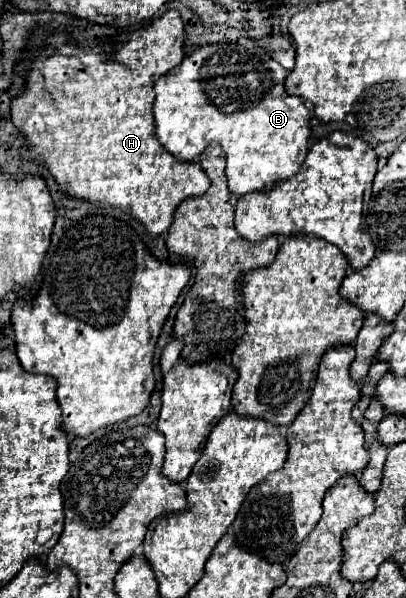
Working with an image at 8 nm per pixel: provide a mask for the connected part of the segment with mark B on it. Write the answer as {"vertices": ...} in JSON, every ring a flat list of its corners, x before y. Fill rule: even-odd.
{"vertices":[[229,40,205,44,185,54,183,62,161,76,155,84,155,124,159,142,175,158,193,160,209,142,219,142,227,154,227,182,233,196,243,196,253,190,271,188,275,182,285,182,295,176,309,152,311,114,301,98,285,92,287,70,275,62,263,48,247,40]]}

